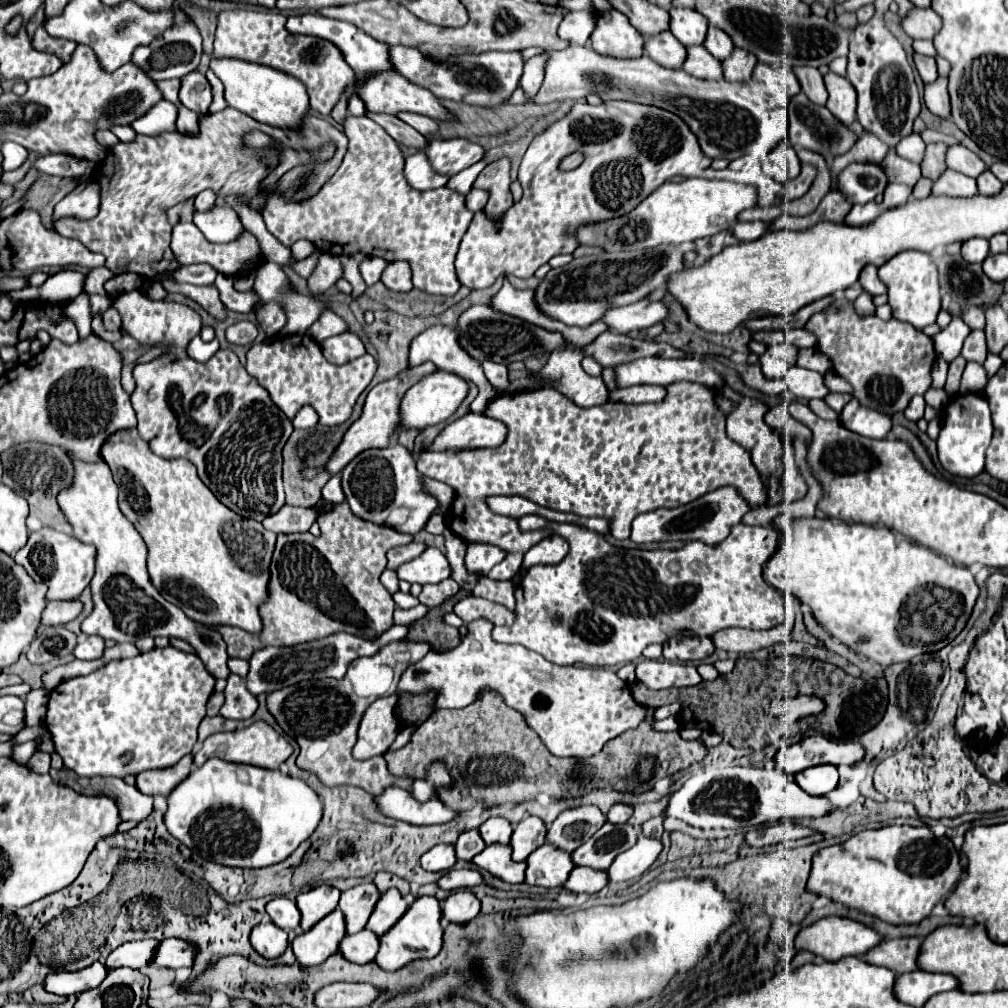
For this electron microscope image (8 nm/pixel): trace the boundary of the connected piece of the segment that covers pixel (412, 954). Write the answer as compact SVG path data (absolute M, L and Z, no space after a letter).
M421 896L407 908L407 912L401 916L401 920L397 920L397 924L389 932L385 932L381 936L381 948L379 948L377 956L375 956L375 962L383 970L397 970L397 968L405 966L411 960L433 958L441 950L441 944L443 944L441 936L443 936L441 906L439 906L437 898Z

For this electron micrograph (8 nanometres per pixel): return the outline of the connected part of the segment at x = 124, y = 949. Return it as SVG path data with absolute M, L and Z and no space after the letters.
M133 940L133 942L121 944L105 958L105 968L113 970L113 968L125 966L125 968L139 970L151 962L157 944L159 944L157 940Z

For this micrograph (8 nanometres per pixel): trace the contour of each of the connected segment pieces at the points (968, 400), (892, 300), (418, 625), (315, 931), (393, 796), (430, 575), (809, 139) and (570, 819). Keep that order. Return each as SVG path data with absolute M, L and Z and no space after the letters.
M981 394L955 396L953 402L945 408L943 428L937 438L941 466L955 476L963 476L963 478L979 476L985 470L985 450L989 448L991 434L993 434L993 426L991 426L991 412L987 400Z
M917 250L899 252L879 268L879 278L887 286L887 304L891 306L893 318L909 322L919 330L929 324L935 324L937 314L941 310L941 294L939 294L937 268L929 260L929 254Z
M459 590L453 598L445 600L441 606L437 606L433 610L429 610L421 620L417 620L409 626L409 634L405 636L405 640L427 642L437 652L447 652L447 650L453 650L455 646L459 646L459 642L461 642L459 630L453 626L447 626L443 616L453 612L453 606L469 594L471 594L469 590Z
M337 908L311 930L299 934L291 948L301 966L317 966L339 950L345 936L345 916Z
M389 790L375 800L379 802L379 810L385 816L411 824L443 824L455 818L455 812L441 804L441 800L433 798L427 802L419 802L413 798L413 794L405 790Z
M427 548L421 556L397 568L399 580L407 580L411 584L421 584L421 586L427 582L433 582L433 584L443 582L451 578L451 572L453 570L451 570L449 560L437 548Z
M801 92L793 96L789 106L789 140L793 146L801 146L821 156L839 156L851 150L851 146L857 142L857 134L839 122L825 106L811 104L811 100Z
M597 806L571 808L555 818L551 828L547 830L547 840L559 850L573 852L581 844L585 844L605 822L607 818Z

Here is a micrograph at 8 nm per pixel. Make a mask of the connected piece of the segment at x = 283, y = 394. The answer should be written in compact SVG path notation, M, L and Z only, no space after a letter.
M307 334L281 336L267 344L253 344L247 352L247 372L267 388L271 400L289 420L293 420L303 406L311 406L319 414L319 422L327 426L341 424L351 416L357 396L369 386L375 370L377 364L371 354L343 366L327 362L321 354L321 346Z

